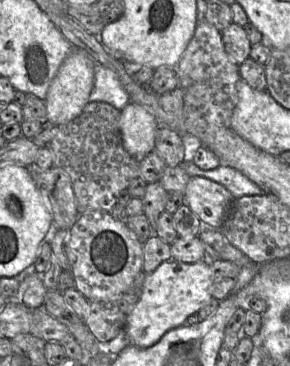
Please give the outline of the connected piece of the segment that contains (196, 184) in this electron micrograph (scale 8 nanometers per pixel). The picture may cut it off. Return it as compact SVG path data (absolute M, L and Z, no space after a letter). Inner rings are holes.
M191 177L183 196L200 221L214 229L222 227L235 201L223 185L203 177Z

